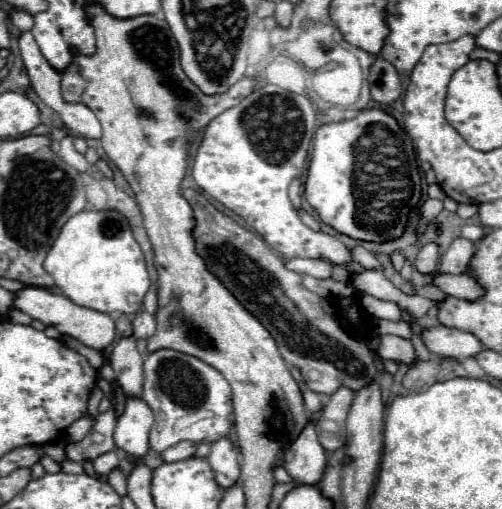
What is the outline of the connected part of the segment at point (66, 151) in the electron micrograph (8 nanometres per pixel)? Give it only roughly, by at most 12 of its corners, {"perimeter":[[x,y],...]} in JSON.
{"perimeter":[[74,139],[60,141],[60,159],[76,171],[88,171],[90,163],[74,149]]}

